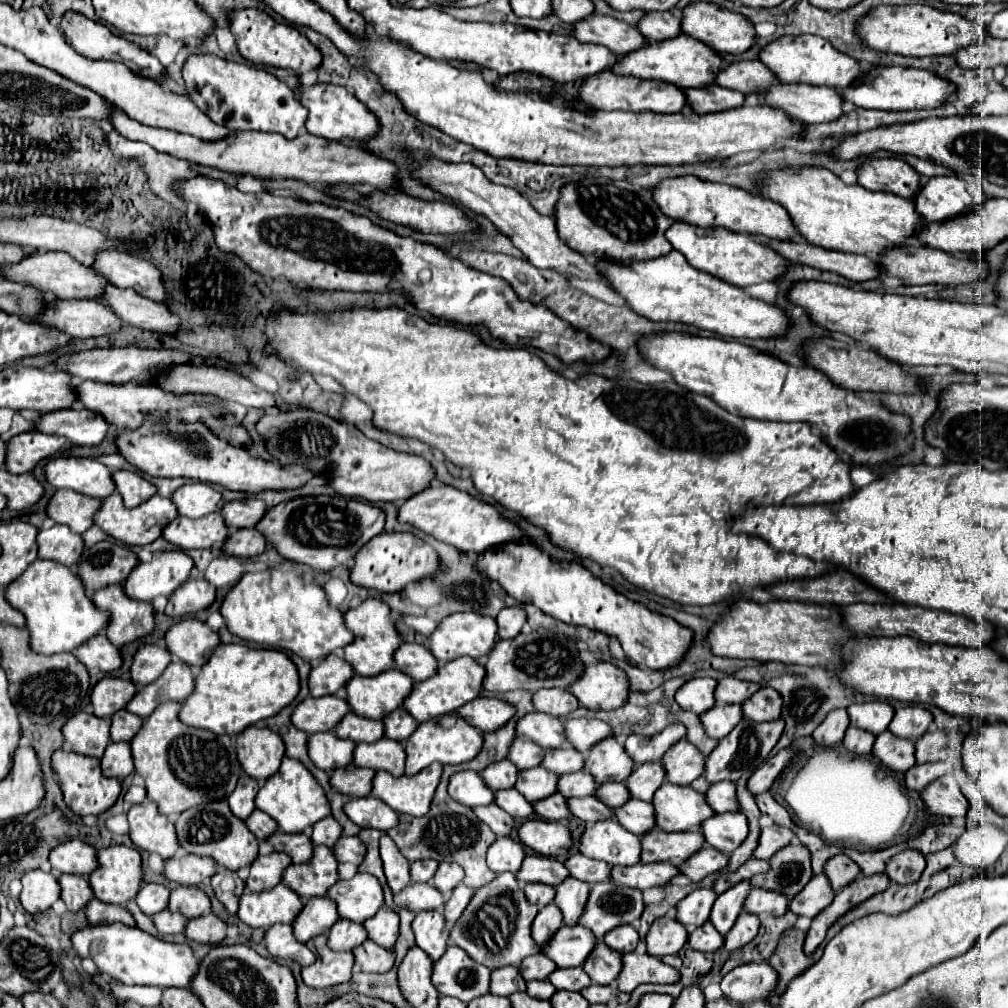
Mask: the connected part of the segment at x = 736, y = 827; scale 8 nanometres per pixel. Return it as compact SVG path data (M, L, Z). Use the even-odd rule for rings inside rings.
M716 813L712 815L712 819L706 819L700 825L700 829L706 843L710 843L714 849L724 853L734 851L748 835L748 823L742 813L736 813L736 815Z

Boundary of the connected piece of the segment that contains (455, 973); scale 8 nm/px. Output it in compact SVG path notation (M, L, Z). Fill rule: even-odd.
M448 945L448 951L432 965L432 985L440 995L456 997L464 1003L486 995L490 983L490 969L472 961L466 951Z

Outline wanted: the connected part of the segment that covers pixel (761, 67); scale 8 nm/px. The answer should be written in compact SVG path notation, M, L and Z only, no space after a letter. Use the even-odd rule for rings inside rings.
M738 61L730 63L726 69L720 69L720 75L716 75L716 83L720 87L748 95L762 87L778 83L778 79L762 61Z

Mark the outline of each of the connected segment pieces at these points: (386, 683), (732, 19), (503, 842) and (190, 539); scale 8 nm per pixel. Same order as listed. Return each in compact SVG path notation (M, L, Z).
M388 669L374 677L354 675L344 689L352 713L368 719L382 719L392 709L400 707L412 689L412 683L414 681L406 673Z
M690 3L682 11L682 33L706 43L716 53L742 53L754 43L754 27L752 23L728 9L716 7L714 3Z
M498 837L490 847L488 847L488 855L486 855L486 863L494 873L502 873L502 871L512 871L516 873L522 865L524 859L524 849L518 841L510 839L510 837Z
M220 513L204 515L200 519L176 517L164 527L162 537L180 549L210 549L216 543L224 543L228 529Z

